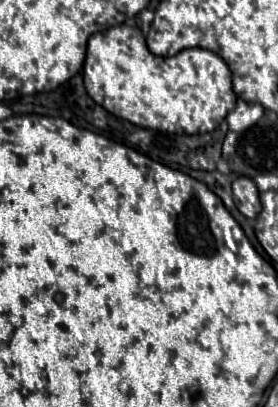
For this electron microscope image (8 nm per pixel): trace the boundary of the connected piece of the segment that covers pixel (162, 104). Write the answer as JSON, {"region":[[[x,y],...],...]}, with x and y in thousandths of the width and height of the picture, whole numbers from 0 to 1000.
{"region":[[[421,61],[399,66],[385,81],[342,81],[320,96],[313,115],[313,140],[306,140],[306,165],[299,165],[299,194],[320,238],[371,258],[392,278],[414,287],[457,292],[464,302],[550,322],[594,322],[594,327],[637,327],[637,332],[694,332],[694,327],[745,327],[766,322],[809,283],[845,263],[845,229],[838,229],[838,204],[831,204],[831,174],[781,140],[781,130],[745,125],[745,120],[665,120],[644,135],[615,140],[565,140],[550,135],[529,111],[522,91],[507,86],[500,71],[471,71],[457,61]]]}

